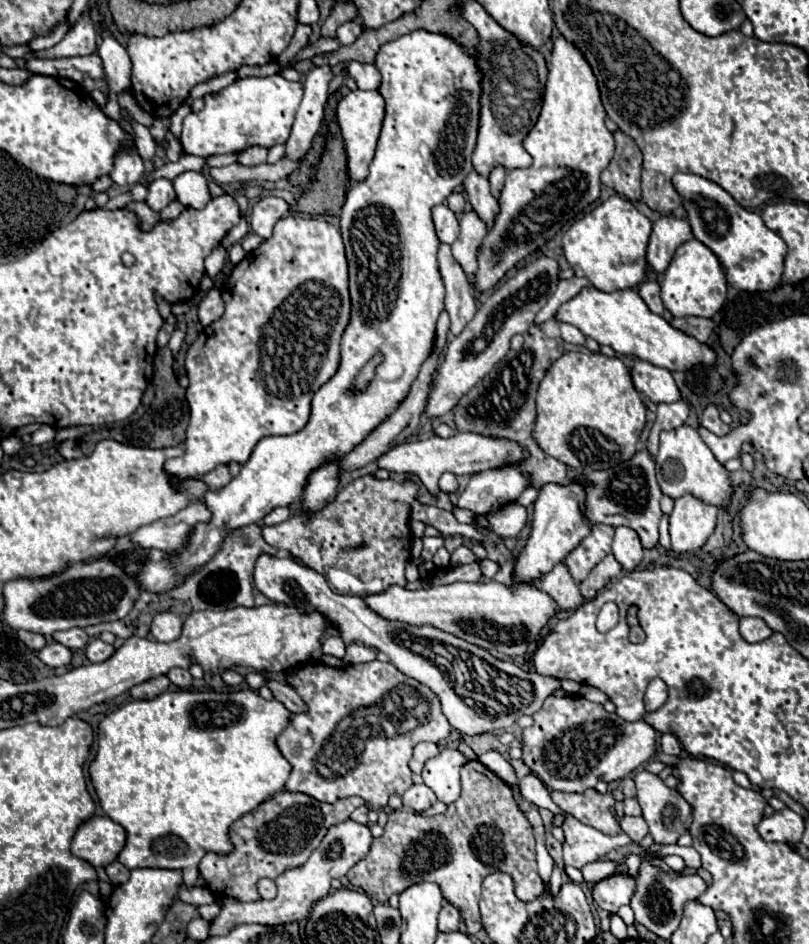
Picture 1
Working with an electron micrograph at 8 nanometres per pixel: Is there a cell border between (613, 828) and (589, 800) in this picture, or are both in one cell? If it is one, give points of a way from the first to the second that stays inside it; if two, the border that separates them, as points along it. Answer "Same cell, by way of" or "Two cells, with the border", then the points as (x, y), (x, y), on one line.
Same cell, by way of (594, 820)

